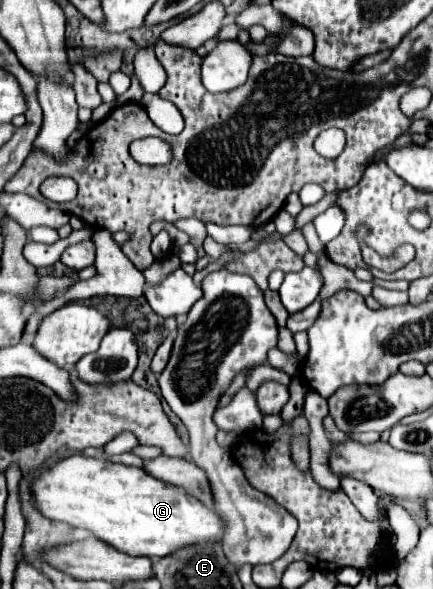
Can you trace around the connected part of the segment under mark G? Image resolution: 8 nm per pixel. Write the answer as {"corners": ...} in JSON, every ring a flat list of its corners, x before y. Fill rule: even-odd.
{"corners":[[73,453,41,469,33,491,37,509,47,519,87,529,127,555,161,559,187,545,221,541,223,537,223,519,219,519,219,513,191,497,183,487,165,485,165,481,151,477,139,467,111,463,109,459]]}

